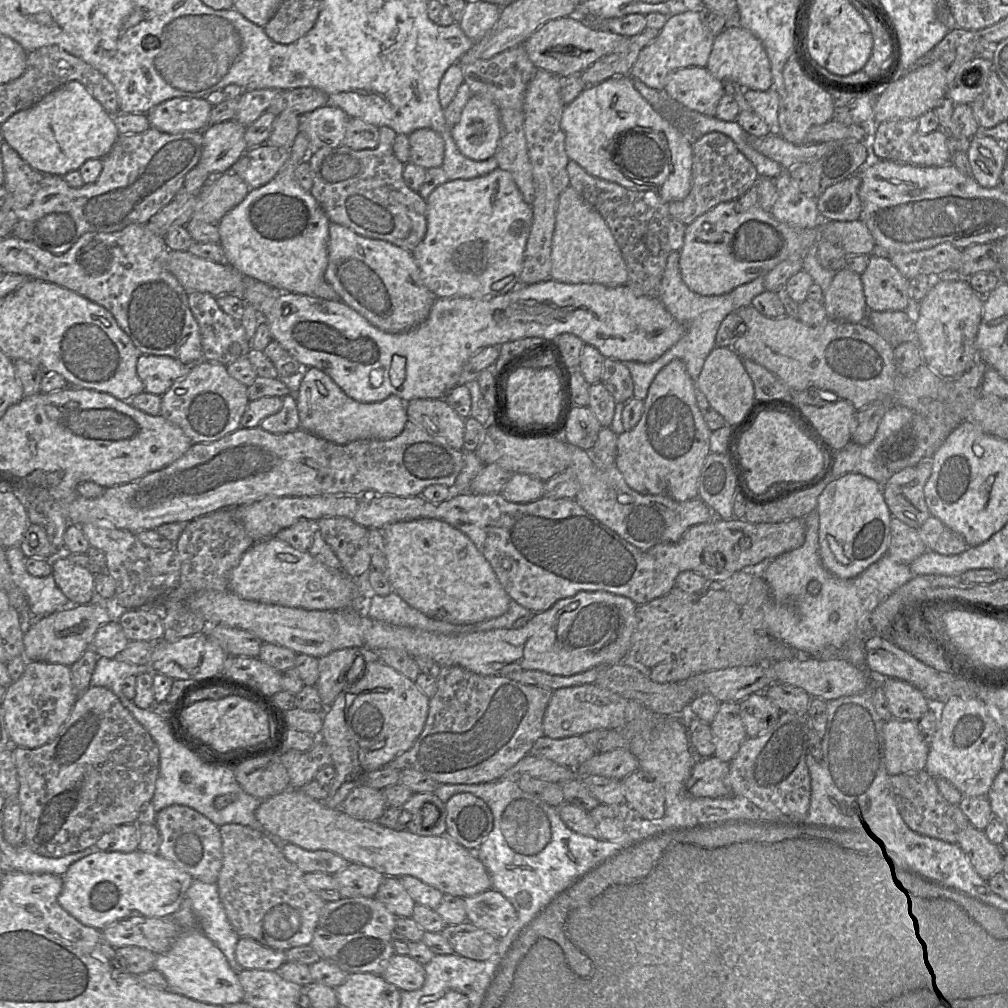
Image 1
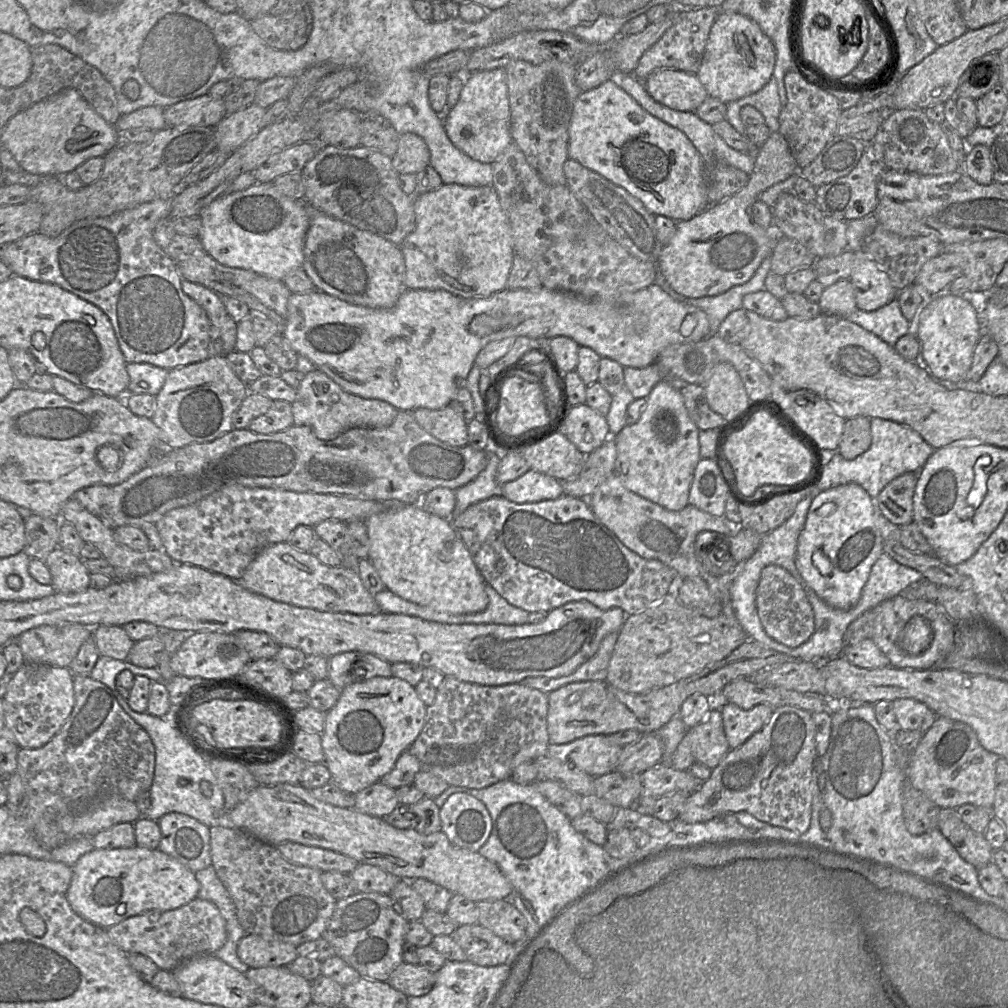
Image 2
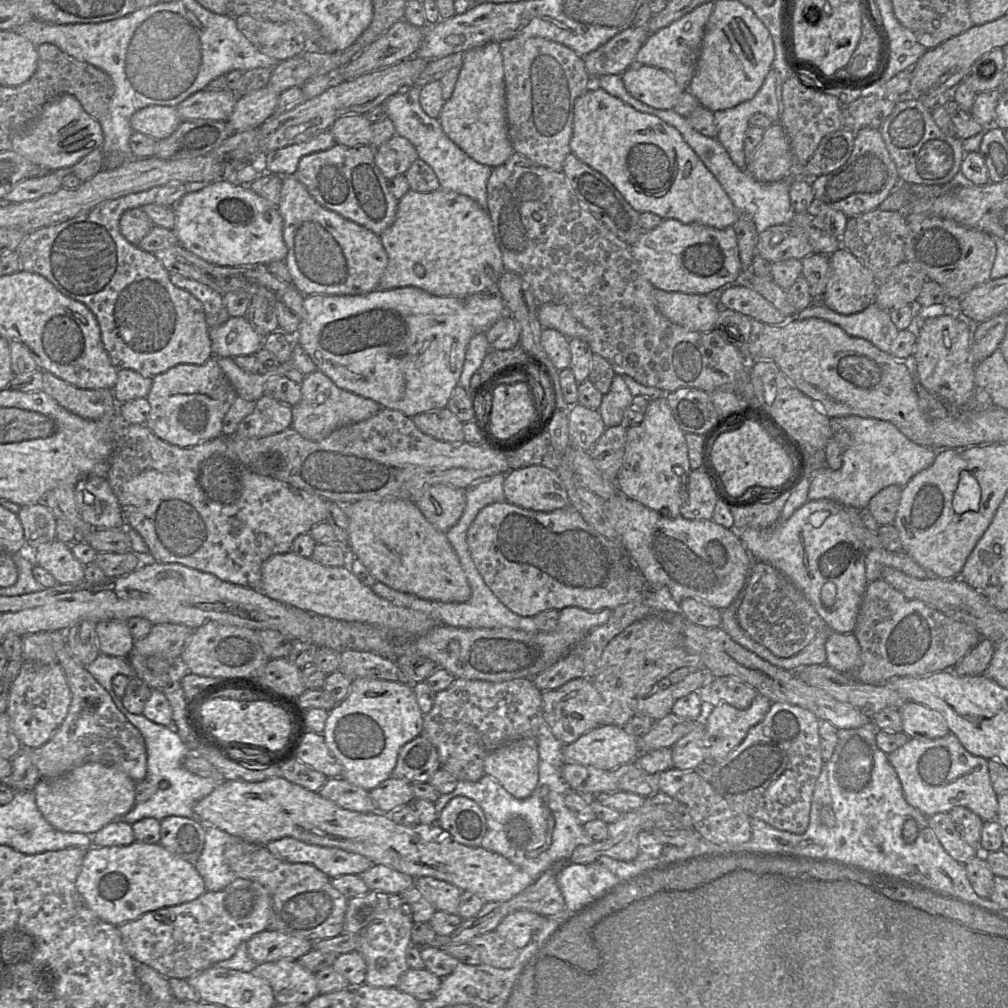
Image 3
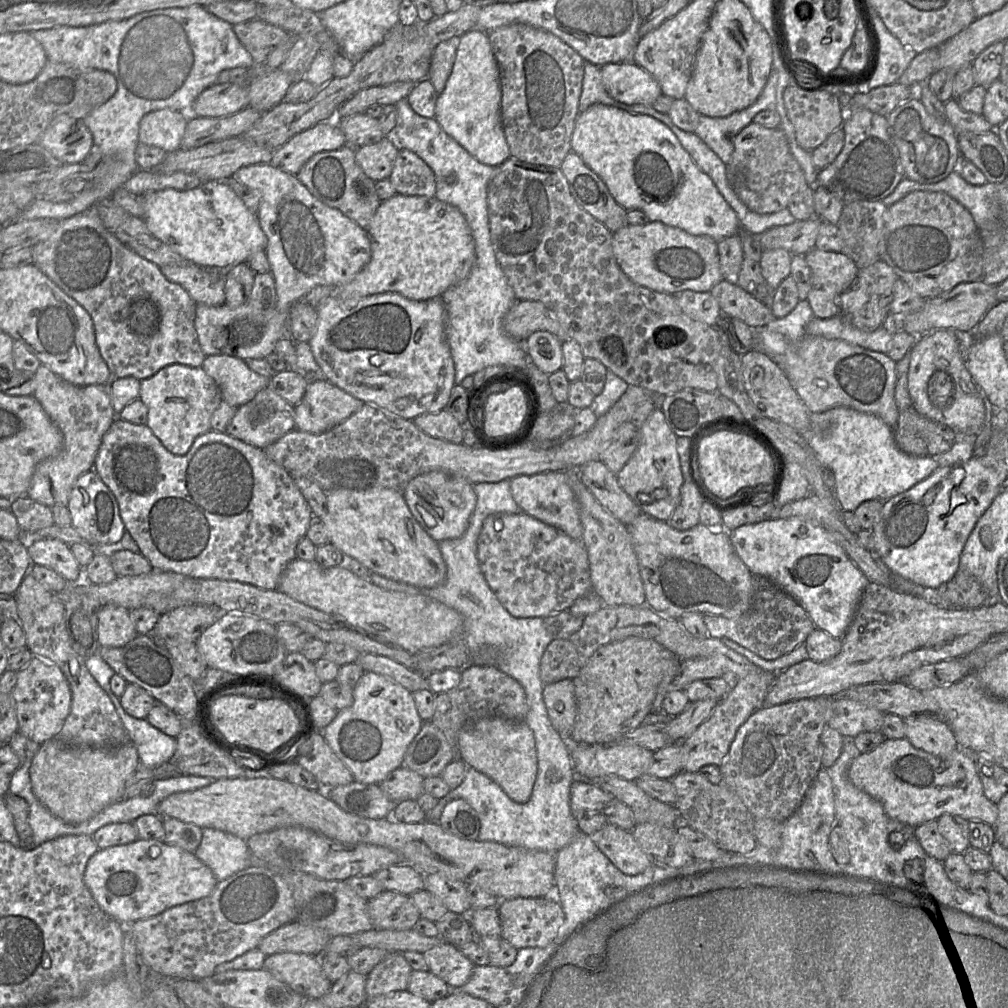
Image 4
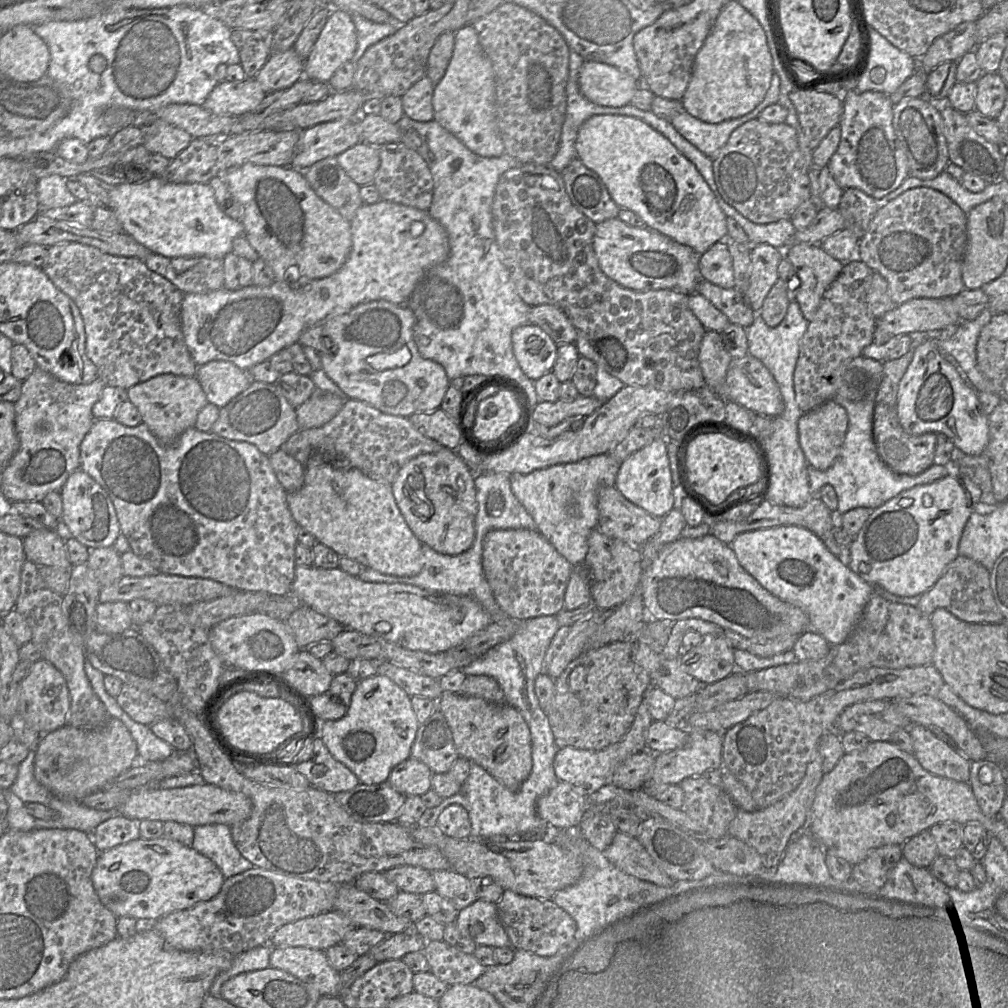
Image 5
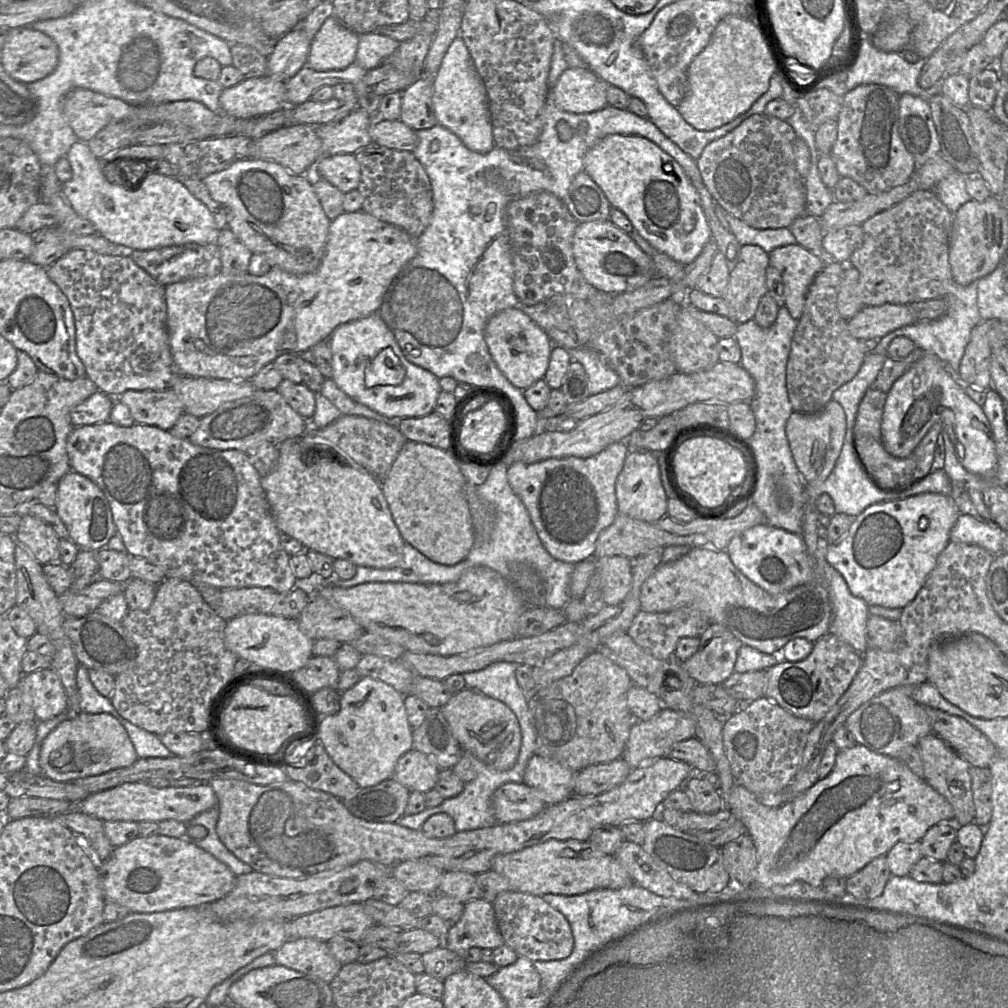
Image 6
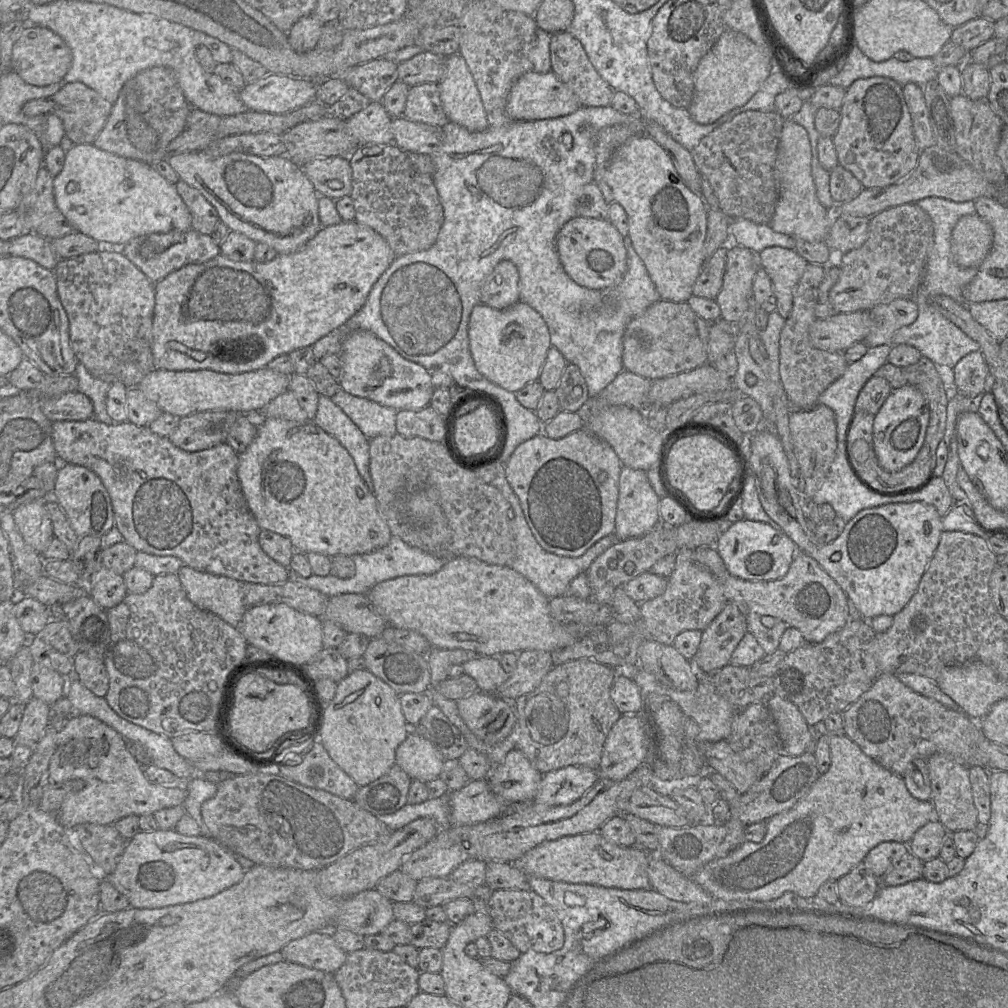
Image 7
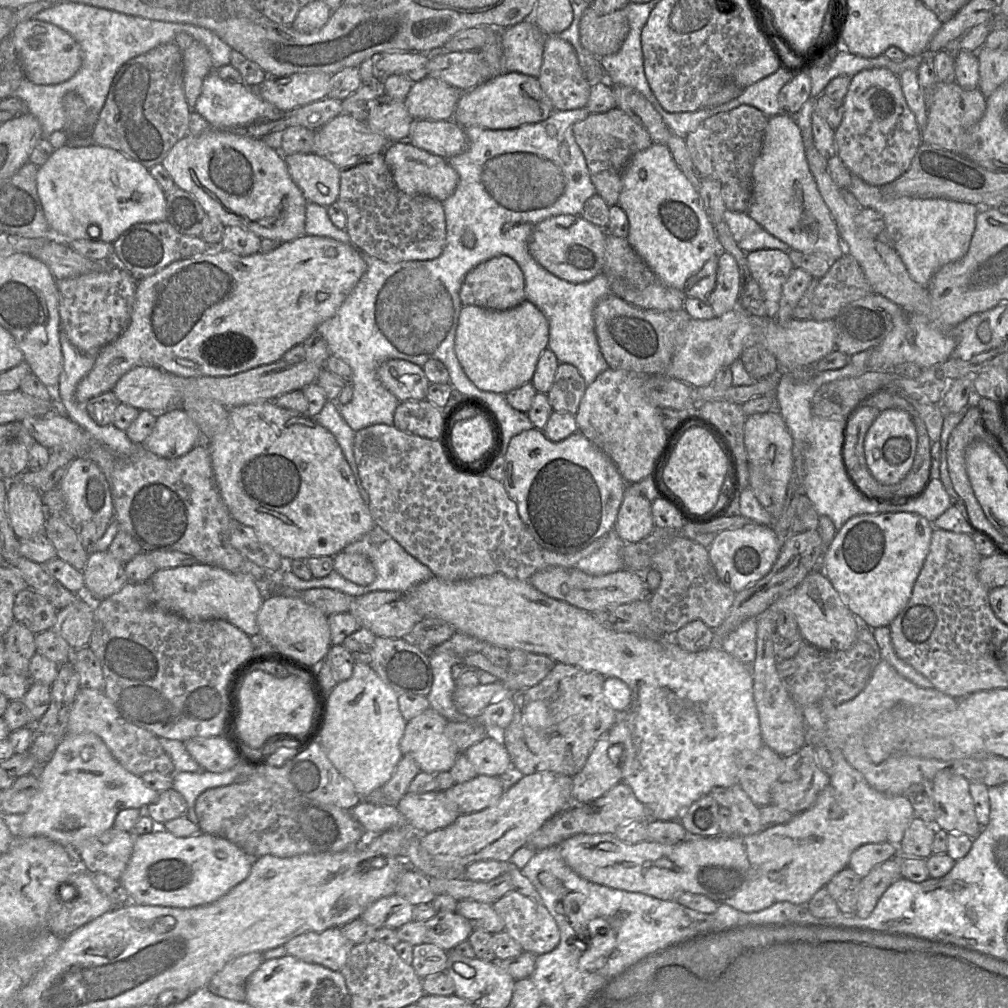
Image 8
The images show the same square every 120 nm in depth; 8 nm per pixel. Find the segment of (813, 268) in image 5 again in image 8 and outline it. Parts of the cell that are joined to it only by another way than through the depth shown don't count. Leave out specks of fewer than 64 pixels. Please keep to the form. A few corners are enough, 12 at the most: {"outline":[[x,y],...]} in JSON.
{"outline":[[779,249],[747,253],[766,316],[776,318],[782,287],[794,269]]}

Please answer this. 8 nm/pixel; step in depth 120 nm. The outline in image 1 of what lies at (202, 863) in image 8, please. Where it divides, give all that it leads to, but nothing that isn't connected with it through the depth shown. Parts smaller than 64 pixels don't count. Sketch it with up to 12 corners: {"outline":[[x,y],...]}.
{"outline":[[137,849],[98,851],[62,875],[58,902],[103,930],[168,917],[193,877]]}

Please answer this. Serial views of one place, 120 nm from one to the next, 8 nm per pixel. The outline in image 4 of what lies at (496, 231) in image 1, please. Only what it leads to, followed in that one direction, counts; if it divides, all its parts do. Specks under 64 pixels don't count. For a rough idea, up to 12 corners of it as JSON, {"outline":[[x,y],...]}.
{"outline":[[396,194],[367,233],[371,259],[317,308],[388,292],[440,298],[475,262],[465,217],[435,197]]}

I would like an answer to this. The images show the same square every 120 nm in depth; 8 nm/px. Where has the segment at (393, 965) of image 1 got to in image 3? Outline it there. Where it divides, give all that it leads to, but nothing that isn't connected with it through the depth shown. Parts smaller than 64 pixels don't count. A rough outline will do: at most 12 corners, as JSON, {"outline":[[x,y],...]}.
{"outline":[[410,968],[396,988],[423,1002],[436,997],[442,979]]}

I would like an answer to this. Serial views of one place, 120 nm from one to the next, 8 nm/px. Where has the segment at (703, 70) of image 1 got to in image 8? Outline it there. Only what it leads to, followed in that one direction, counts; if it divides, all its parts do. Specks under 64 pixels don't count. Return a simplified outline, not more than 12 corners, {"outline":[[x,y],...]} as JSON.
{"outline":[[504,72],[463,92],[463,128],[511,129],[556,110],[537,77]]}

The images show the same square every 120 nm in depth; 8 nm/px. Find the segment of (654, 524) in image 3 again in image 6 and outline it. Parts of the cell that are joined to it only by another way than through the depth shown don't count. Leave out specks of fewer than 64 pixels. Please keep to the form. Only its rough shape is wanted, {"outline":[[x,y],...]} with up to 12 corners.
{"outline":[[694,547],[643,583],[641,610],[697,609],[766,654],[829,632],[829,592],[769,593]]}

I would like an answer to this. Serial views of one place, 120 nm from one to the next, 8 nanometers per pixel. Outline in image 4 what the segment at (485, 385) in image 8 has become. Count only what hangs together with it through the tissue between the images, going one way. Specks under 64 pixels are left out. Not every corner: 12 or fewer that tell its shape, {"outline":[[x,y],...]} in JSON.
{"outline":[[547,331],[524,341],[528,359],[543,373],[562,369],[562,342]]}

